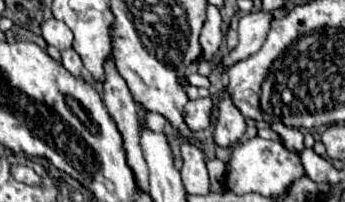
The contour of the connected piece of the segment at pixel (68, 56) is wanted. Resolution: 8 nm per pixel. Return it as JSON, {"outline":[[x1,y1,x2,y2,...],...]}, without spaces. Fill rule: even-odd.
{"outline":[[65,50,65,52,61,52,61,54,63,54,61,64,63,64,71,74,85,78,85,66,83,66,83,62,81,62,79,54,77,54,75,50]]}

